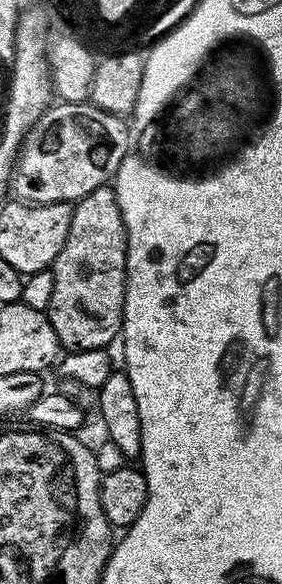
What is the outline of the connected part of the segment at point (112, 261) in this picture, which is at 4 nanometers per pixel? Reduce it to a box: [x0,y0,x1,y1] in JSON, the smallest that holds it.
[46,185,126,350]

